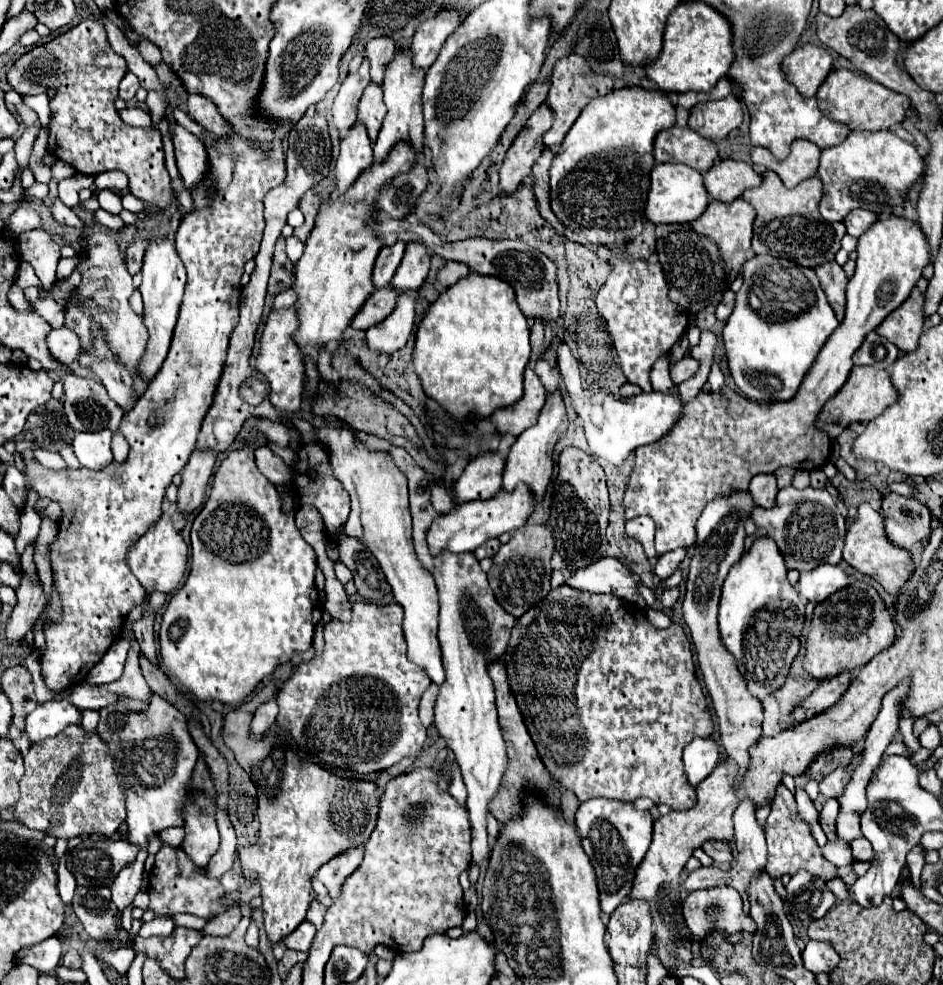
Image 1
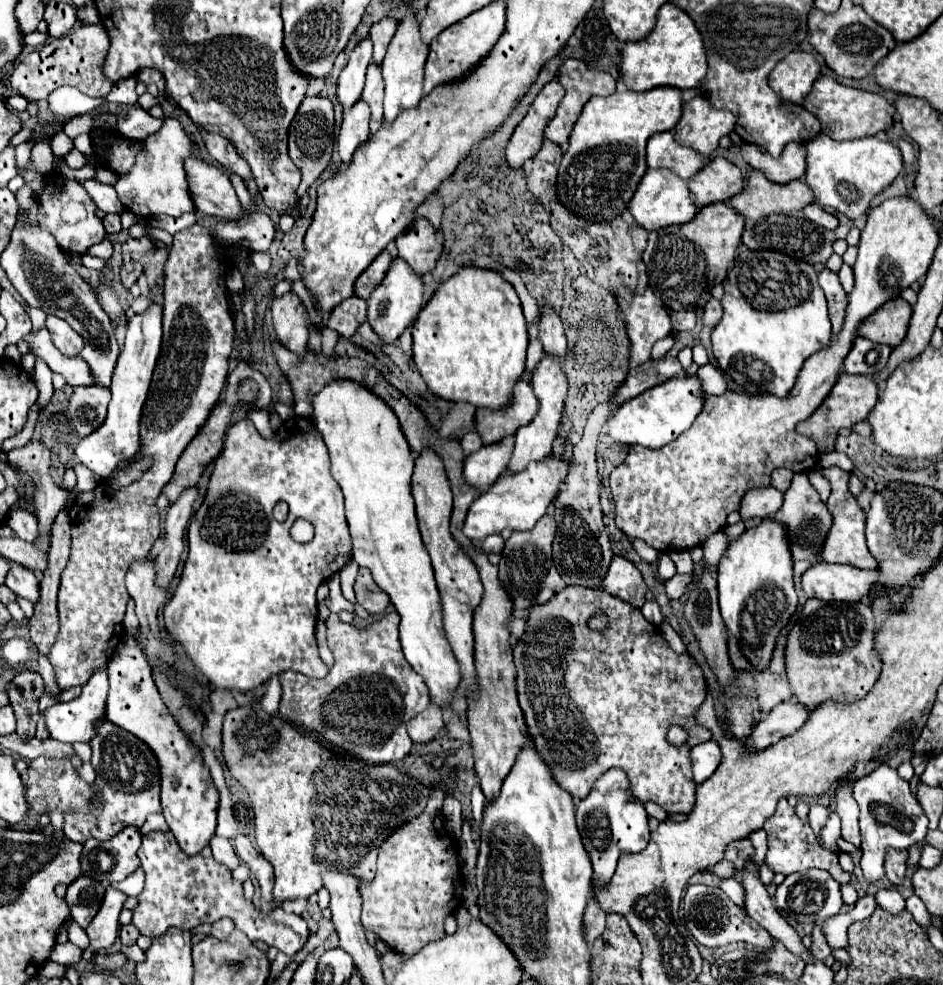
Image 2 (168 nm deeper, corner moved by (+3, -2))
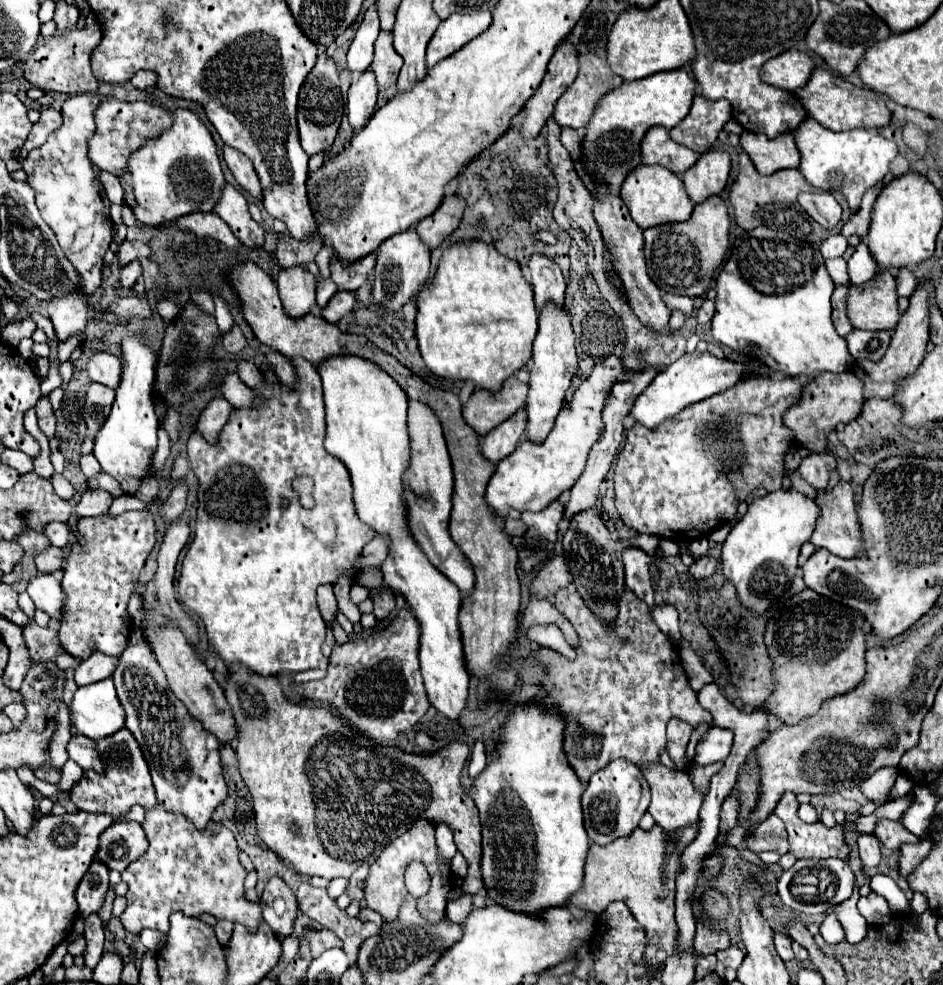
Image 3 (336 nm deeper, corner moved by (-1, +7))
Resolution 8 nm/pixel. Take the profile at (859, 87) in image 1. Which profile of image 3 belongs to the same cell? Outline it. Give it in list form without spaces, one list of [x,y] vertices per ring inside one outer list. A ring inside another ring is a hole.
[[[815,68],[811,74],[811,80],[803,88],[799,88],[795,94],[801,100],[807,114],[811,118],[815,118],[821,126],[825,126],[833,132],[853,130],[853,128],[867,128],[867,130],[881,128],[891,122],[891,110],[889,110],[883,94],[865,90],[865,88],[857,88],[851,82],[847,82],[823,68]]]

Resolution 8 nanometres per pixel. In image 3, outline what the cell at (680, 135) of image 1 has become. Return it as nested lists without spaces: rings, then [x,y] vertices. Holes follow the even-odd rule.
[[[663,126],[649,128],[641,144],[641,156],[643,164],[659,164],[675,174],[683,174],[699,158],[691,148],[673,142],[669,130]]]

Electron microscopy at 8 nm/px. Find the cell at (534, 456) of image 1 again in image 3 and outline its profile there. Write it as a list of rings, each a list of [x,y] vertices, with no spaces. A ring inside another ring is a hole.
[[[547,304],[539,316],[539,332],[533,342],[533,368],[529,378],[529,398],[527,398],[527,440],[541,444],[553,428],[557,412],[563,406],[565,392],[571,386],[571,378],[577,372],[577,354],[575,354],[575,336],[571,328],[569,314],[565,308]]]

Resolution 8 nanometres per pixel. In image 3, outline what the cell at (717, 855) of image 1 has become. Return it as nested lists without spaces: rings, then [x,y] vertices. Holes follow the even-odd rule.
[[[771,814],[765,822],[761,822],[753,830],[753,834],[745,840],[745,844],[755,854],[765,852],[765,850],[773,850],[773,852],[783,856],[789,850],[789,846],[787,846],[787,832],[783,832],[783,830],[785,830],[783,822],[775,814]]]

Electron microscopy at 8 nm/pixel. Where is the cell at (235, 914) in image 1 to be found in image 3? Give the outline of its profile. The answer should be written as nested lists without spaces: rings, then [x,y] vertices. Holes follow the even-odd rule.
[[[217,920],[217,924],[213,926],[215,930],[215,936],[221,944],[227,944],[227,940],[231,938],[231,932],[233,932],[233,922],[229,920]]]

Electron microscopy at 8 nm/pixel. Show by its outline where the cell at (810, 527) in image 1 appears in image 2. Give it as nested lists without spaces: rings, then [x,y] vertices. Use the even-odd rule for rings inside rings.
[[[795,473],[791,487],[785,491],[785,501],[783,507],[771,517],[775,521],[781,521],[783,525],[787,525],[789,529],[789,541],[791,541],[791,553],[793,559],[805,559],[811,565],[817,563],[815,557],[819,555],[819,549],[823,547],[827,529],[831,527],[831,515],[827,511],[827,507],[821,503],[819,493],[815,491],[815,487],[809,483],[809,475],[807,473]]]

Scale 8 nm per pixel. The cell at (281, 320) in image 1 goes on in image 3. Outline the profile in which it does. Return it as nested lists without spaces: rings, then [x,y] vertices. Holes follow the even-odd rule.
[[[305,266],[281,270],[275,278],[279,296],[289,318],[301,318],[311,312],[315,302],[315,276]]]

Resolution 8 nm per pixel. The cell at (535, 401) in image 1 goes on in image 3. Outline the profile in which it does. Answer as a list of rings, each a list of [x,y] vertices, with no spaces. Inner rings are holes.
[[[511,376],[495,394],[489,390],[473,392],[469,402],[463,406],[463,418],[479,436],[487,436],[495,426],[525,408],[527,392],[529,384]]]

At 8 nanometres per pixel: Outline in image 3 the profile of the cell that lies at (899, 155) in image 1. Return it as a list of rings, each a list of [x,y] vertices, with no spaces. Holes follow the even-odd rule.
[[[811,116],[793,130],[797,148],[801,152],[799,172],[805,180],[825,192],[841,192],[855,214],[861,206],[863,192],[875,186],[879,180],[885,178],[889,172],[889,164],[897,156],[897,144],[893,140],[883,138],[877,130],[847,130],[847,132],[833,132],[823,128]]]

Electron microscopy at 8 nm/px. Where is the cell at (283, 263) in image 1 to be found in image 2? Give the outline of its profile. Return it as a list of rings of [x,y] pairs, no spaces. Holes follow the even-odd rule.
[[[253,253],[251,261],[253,261],[253,265],[255,265],[261,273],[267,273],[267,271],[271,269],[271,257],[269,257],[267,253]]]

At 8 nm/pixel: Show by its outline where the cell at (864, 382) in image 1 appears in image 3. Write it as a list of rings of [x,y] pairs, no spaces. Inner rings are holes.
[[[823,372],[815,376],[803,390],[803,396],[797,406],[787,410],[783,416],[783,422],[787,428],[791,428],[799,440],[799,444],[811,452],[825,452],[827,450],[827,436],[831,430],[835,430],[837,424],[847,424],[855,420],[861,414],[861,408],[865,404],[865,384],[855,376],[855,372]]]

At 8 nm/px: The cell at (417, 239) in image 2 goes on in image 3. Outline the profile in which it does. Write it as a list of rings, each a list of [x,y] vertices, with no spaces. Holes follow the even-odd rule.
[[[447,196],[441,206],[415,226],[415,232],[427,244],[427,248],[437,248],[457,226],[463,216],[465,202],[459,196]]]

